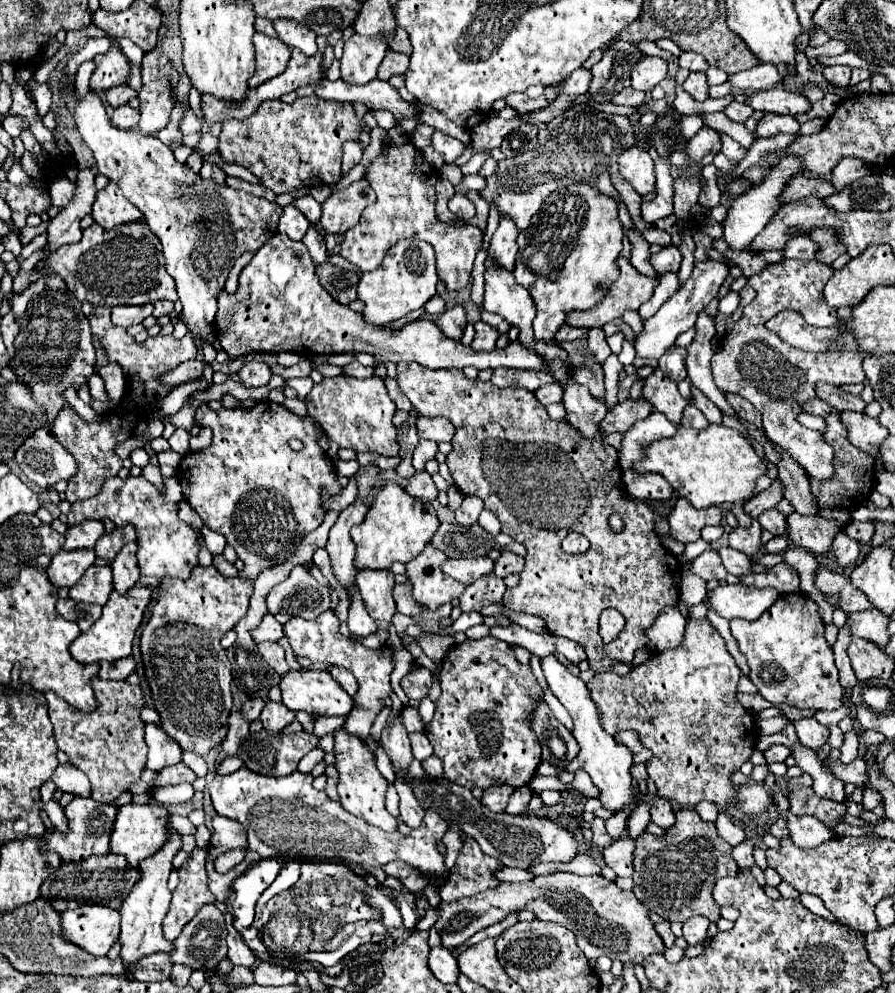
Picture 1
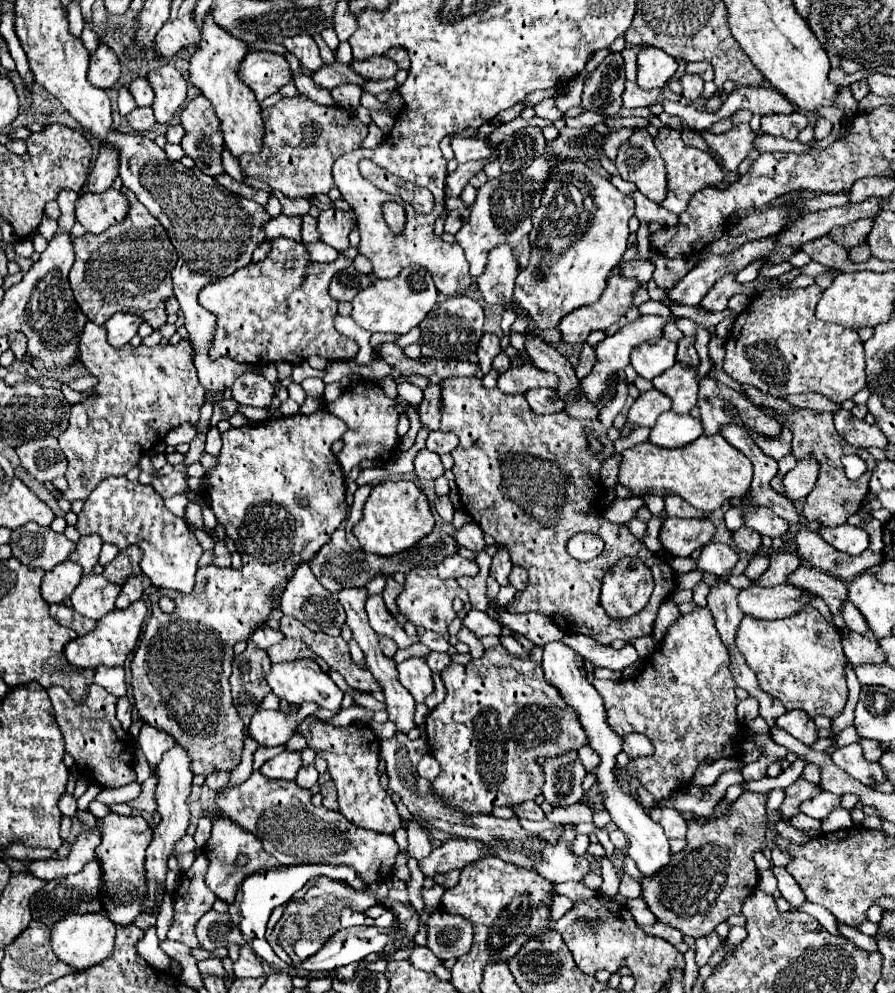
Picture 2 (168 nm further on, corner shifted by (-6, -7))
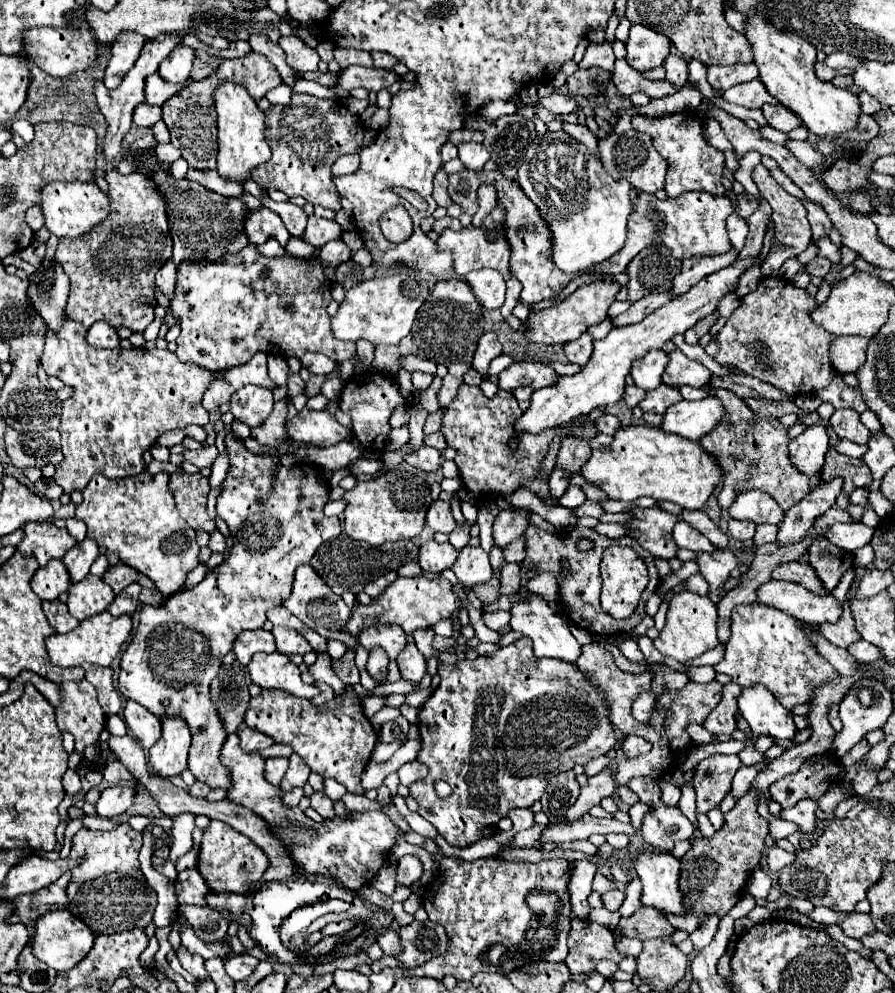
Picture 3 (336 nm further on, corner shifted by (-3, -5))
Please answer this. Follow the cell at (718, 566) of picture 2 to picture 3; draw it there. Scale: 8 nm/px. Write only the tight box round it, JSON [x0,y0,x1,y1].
[672,520,716,552]

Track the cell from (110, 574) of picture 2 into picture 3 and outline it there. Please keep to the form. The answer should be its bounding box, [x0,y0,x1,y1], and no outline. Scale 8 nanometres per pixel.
[104,566,152,594]

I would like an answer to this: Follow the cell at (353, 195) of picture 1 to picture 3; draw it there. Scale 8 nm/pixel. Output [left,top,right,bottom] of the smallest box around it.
[302,216,342,248]

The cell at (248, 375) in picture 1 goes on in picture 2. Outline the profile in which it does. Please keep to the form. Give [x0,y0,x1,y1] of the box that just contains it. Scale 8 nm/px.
[231,372,273,408]

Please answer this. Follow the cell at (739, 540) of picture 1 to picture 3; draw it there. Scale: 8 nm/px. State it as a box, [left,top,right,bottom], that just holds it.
[728,520,756,540]

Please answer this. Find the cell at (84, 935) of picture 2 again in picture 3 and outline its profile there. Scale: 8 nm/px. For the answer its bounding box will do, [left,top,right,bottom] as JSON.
[32,910,96,972]

